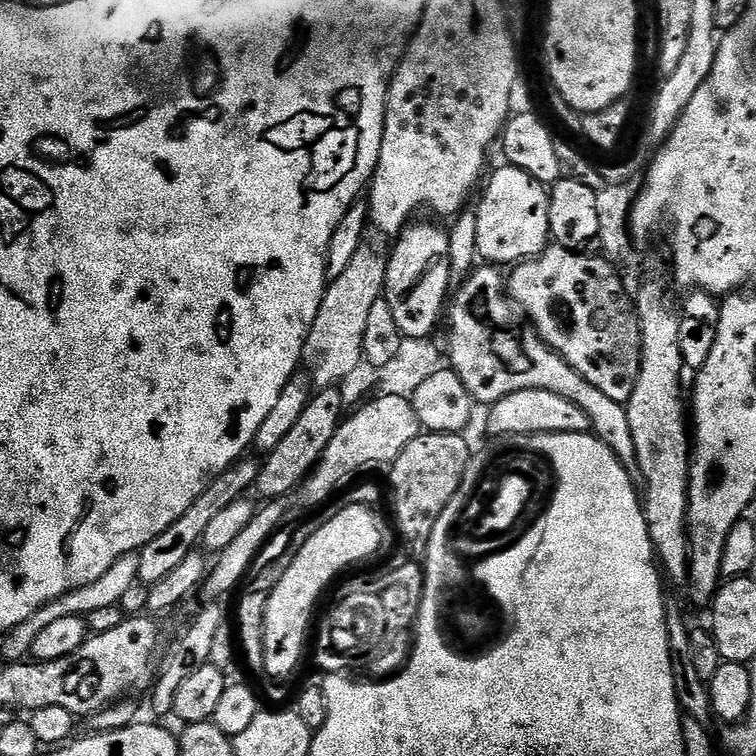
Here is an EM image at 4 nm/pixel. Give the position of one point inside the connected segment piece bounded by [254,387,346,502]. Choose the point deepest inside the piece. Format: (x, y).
(290, 464)

